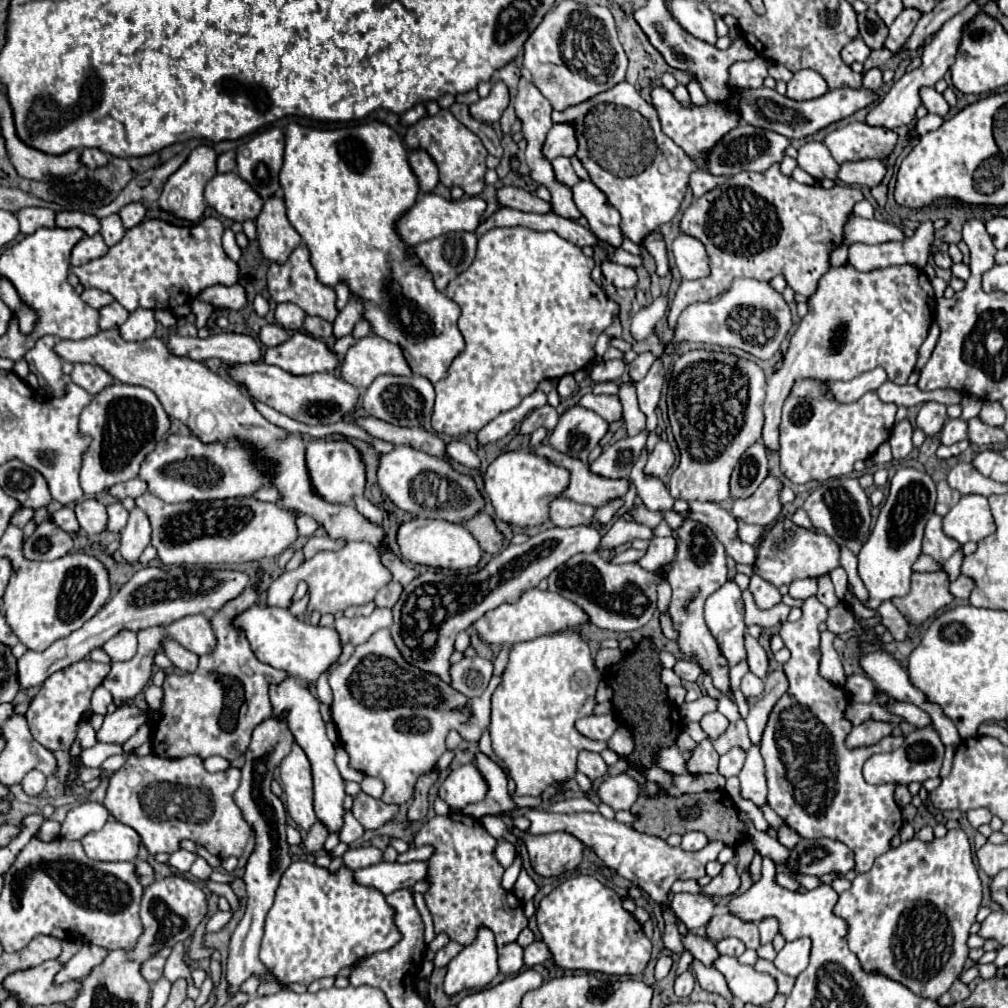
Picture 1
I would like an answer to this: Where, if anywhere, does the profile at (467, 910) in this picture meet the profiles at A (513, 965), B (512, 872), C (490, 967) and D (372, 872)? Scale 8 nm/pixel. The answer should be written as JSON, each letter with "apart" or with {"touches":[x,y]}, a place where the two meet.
{"A":{"touches":[506,943]},"B":{"touches":[501,880]},"C":{"touches":[476,933]},"D":{"touches":[428,869]}}

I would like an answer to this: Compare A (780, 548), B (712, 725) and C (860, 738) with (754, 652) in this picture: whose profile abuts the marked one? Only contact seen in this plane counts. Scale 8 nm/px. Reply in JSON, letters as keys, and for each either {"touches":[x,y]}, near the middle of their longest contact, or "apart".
{"A":"apart","B":"apart","C":"apart"}

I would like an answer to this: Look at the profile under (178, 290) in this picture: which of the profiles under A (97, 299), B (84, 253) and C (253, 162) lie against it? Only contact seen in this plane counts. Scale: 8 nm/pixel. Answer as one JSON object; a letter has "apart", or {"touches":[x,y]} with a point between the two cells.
{"A":{"touches":[101,290]},"B":{"touches":[91,260]},"C":"apart"}

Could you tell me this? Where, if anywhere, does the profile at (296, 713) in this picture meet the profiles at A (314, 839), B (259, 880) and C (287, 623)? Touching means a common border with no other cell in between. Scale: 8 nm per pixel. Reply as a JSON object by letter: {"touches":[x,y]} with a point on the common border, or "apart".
{"A":{"touches":[324,825]},"B":{"touches":[286,726]},"C":{"touches":[297,680]}}

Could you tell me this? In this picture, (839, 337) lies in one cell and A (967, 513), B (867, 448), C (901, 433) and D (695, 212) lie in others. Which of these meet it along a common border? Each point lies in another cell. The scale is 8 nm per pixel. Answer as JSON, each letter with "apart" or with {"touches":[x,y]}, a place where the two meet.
{"A":"apart","B":{"touches":[784,401]},"C":"apart","D":{"touches":[818,282]}}

